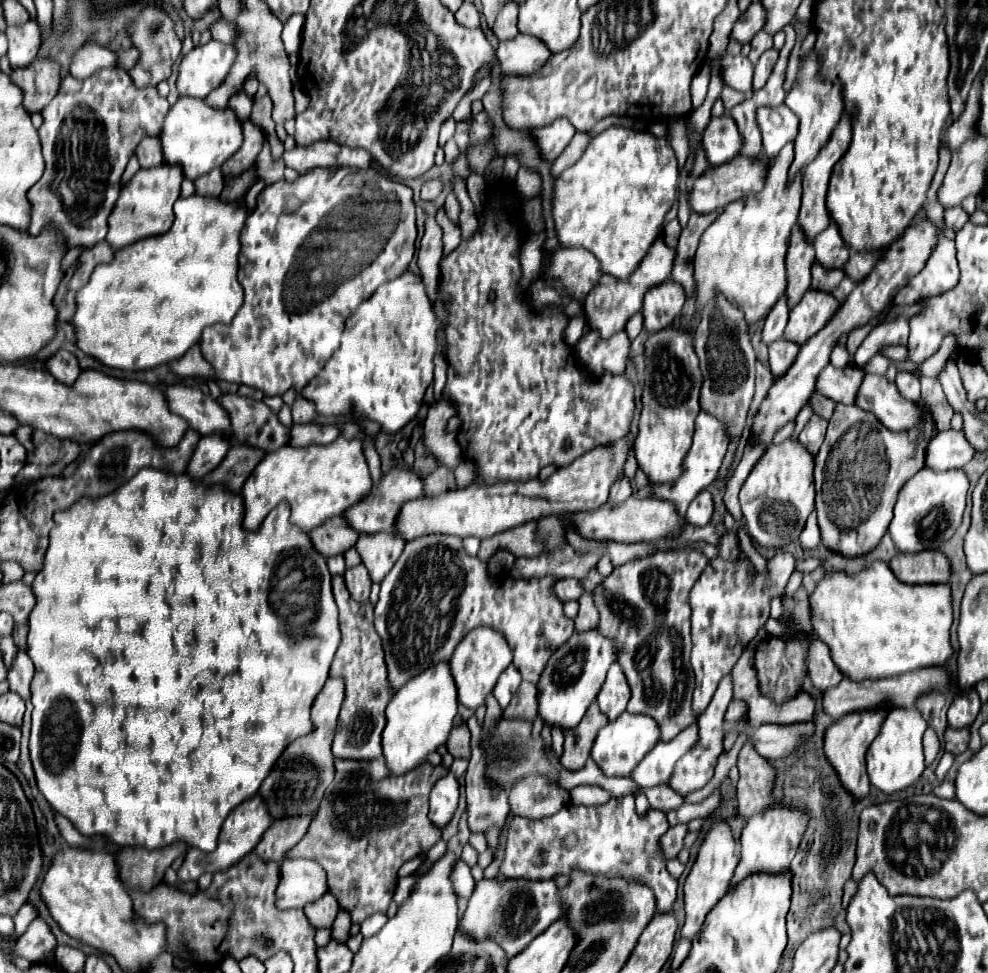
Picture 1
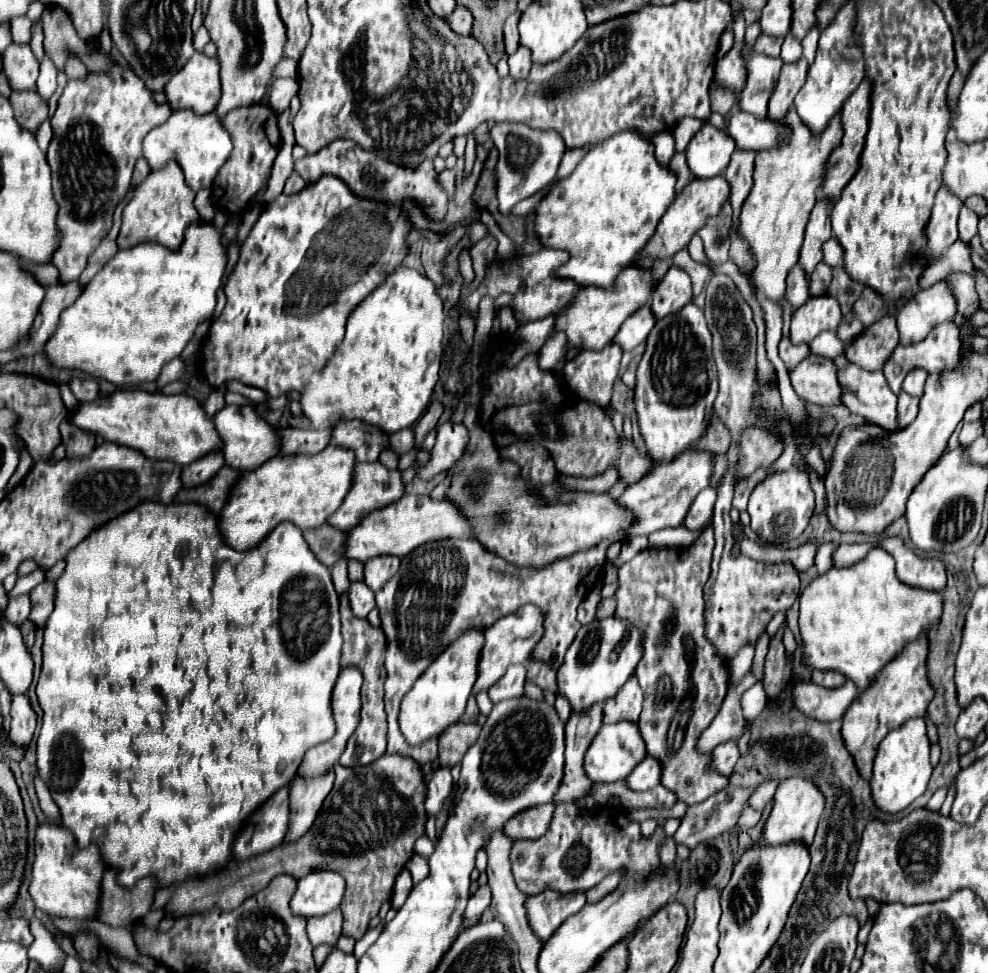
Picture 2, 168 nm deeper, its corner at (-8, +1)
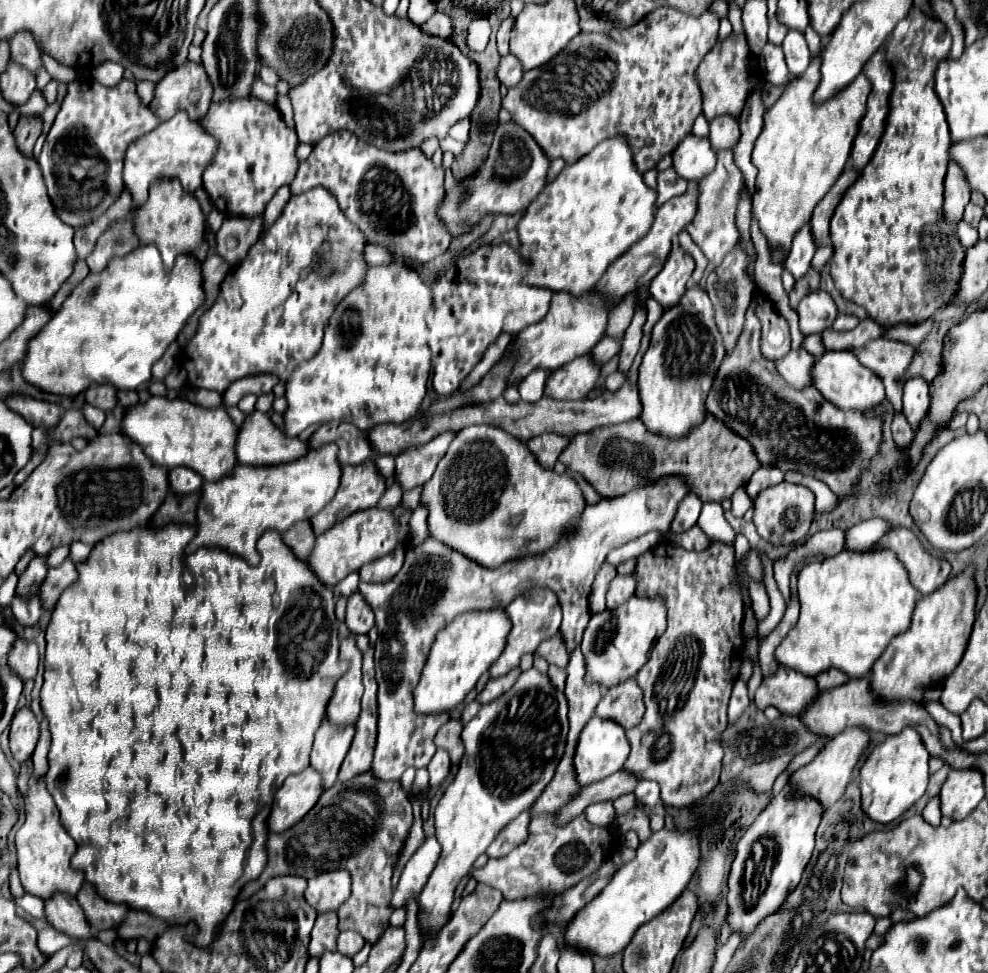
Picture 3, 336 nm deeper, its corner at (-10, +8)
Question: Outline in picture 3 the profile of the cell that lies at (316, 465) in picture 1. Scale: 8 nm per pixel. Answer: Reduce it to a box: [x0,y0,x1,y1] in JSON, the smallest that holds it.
[188,444,340,566]

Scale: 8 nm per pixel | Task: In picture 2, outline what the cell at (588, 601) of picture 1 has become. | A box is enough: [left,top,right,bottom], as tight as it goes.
[596,599,614,619]

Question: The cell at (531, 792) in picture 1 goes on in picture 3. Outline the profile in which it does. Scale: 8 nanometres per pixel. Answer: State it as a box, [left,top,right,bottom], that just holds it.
[486,812,530,858]

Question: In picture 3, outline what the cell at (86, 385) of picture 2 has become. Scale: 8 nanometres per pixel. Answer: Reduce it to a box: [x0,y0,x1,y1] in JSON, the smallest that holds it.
[86,384,118,410]

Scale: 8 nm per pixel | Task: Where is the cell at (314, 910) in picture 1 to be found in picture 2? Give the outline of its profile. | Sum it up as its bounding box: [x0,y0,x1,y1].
[308,909,342,947]

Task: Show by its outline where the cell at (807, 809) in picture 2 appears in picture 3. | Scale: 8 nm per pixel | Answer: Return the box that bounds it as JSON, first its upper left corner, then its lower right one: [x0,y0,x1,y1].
[790,728,870,808]

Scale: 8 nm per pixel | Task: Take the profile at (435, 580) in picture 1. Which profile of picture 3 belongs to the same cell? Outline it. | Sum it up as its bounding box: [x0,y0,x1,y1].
[358,476,688,782]

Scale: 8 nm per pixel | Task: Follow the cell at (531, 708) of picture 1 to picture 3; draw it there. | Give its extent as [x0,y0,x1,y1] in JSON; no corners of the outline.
[536,634,568,668]

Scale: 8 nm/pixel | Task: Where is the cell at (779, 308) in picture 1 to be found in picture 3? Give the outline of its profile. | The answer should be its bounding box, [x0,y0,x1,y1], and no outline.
[784,224,816,280]

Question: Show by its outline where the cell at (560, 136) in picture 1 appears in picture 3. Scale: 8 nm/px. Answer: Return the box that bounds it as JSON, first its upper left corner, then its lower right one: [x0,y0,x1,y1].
[436,120,550,238]

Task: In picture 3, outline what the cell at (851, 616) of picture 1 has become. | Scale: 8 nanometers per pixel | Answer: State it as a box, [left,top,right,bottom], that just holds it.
[776,550,920,678]

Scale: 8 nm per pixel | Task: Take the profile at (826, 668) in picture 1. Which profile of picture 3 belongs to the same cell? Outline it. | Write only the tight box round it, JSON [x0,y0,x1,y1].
[816,668,848,690]

